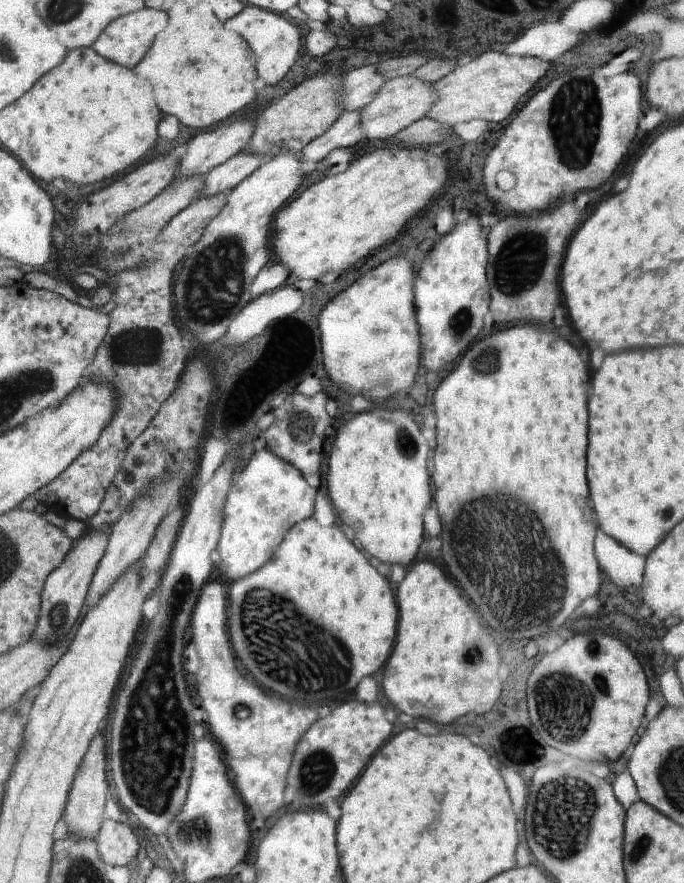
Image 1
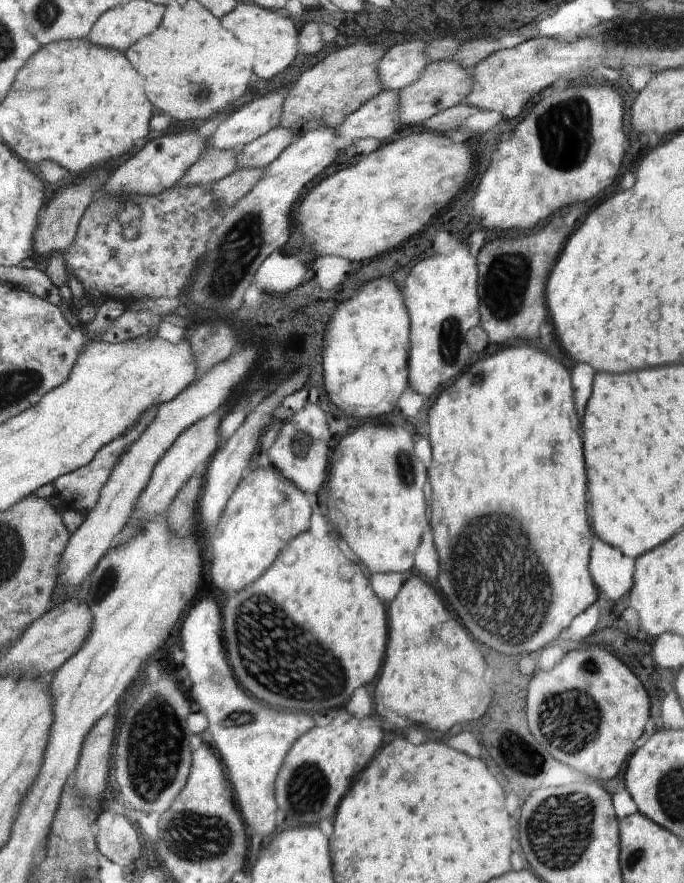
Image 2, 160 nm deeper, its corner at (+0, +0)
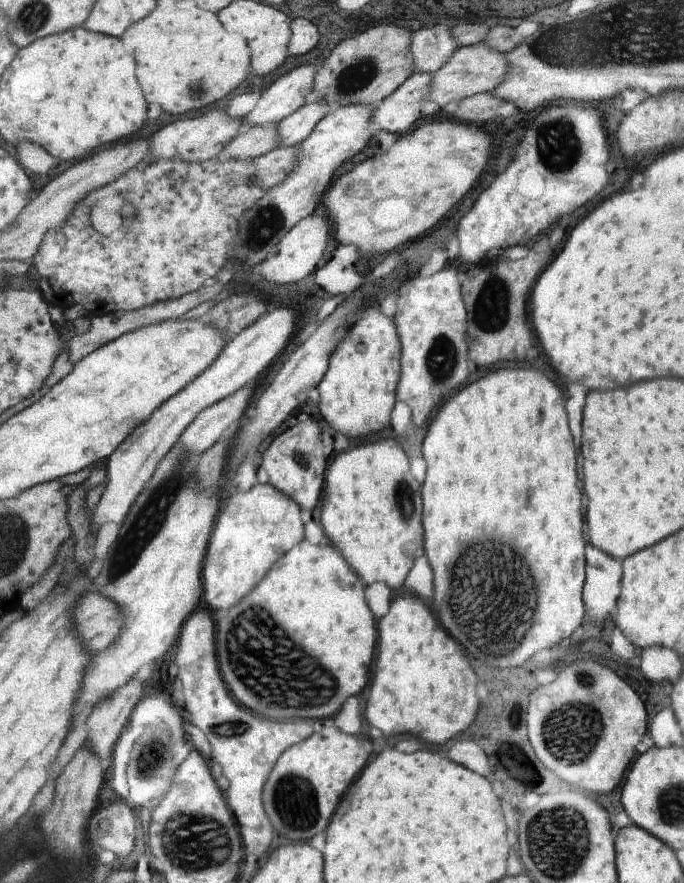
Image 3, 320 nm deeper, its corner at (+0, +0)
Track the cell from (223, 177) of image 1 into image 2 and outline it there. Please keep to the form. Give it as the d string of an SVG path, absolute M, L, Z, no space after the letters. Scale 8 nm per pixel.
M278 125L266 131L256 140L246 143L240 148L240 169L248 167L264 168L270 164L280 153L296 138L292 129Z

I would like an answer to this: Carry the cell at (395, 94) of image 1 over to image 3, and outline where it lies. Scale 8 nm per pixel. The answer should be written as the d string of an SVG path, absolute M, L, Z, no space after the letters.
M486 43L458 47L445 65L432 74L431 92L427 100L437 102L441 110L444 107L451 108L473 94L490 93L504 82L509 68L508 59L504 54Z

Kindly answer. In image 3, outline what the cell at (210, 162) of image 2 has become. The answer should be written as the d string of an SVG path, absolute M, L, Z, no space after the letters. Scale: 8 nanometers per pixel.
M244 123L240 132L227 144L222 153L233 159L253 161L256 157L274 150L281 144L277 124Z

